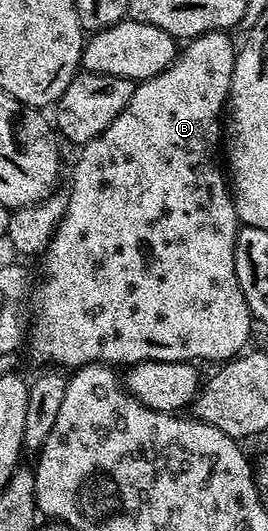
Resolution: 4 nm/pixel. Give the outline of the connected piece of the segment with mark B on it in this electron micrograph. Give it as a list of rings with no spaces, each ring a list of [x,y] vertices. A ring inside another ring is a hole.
[[[223,31],[221,33],[205,33],[199,37],[187,40],[181,46],[178,56],[174,58],[174,62],[164,71],[157,73],[155,77],[150,77],[146,81],[137,82],[134,86],[132,99],[124,107],[124,111],[120,111],[120,115],[116,115],[116,119],[112,119],[112,123],[108,123],[108,127],[96,139],[92,139],[87,145],[81,146],[80,153],[82,153],[82,158],[75,163],[74,182],[68,186],[70,195],[68,207],[64,211],[64,215],[60,219],[60,223],[48,243],[46,252],[41,254],[42,282],[39,285],[37,282],[32,289],[32,320],[28,325],[28,349],[30,345],[31,355],[36,360],[43,361],[46,364],[43,366],[61,367],[63,370],[73,371],[83,369],[85,365],[96,365],[99,363],[111,367],[129,367],[131,365],[139,365],[141,361],[188,361],[191,363],[218,361],[214,363],[225,363],[239,356],[247,348],[246,340],[250,337],[252,318],[248,303],[244,299],[244,291],[240,291],[240,283],[236,279],[236,263],[234,262],[234,248],[236,247],[240,222],[236,215],[236,207],[234,206],[234,198],[232,196],[231,186],[228,184],[227,174],[220,164],[220,138],[224,133],[224,110],[226,107],[226,98],[230,96],[230,84],[232,83],[232,71],[234,70],[234,59],[236,56],[236,44],[234,45],[234,41],[230,37],[233,36],[229,32]]]

